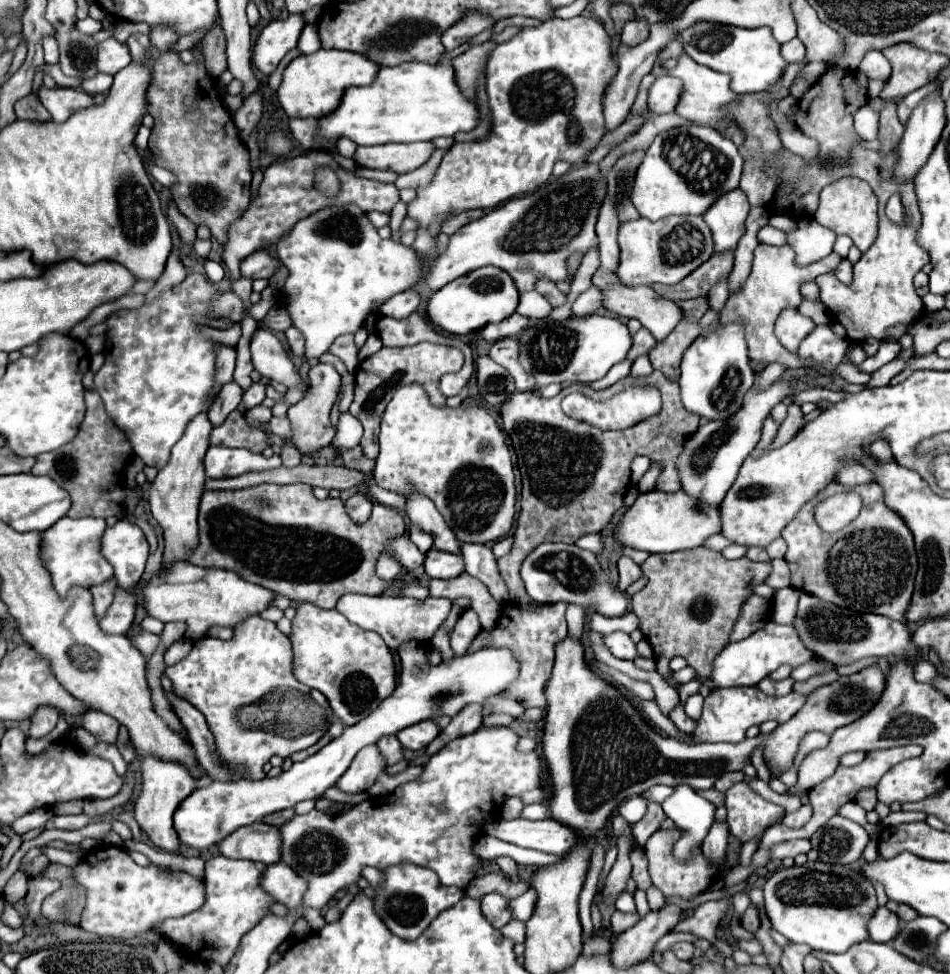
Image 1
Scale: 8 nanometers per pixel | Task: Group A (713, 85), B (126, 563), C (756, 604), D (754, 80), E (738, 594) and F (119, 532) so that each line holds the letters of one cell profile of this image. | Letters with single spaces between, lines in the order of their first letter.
A
B F
C
D
E

